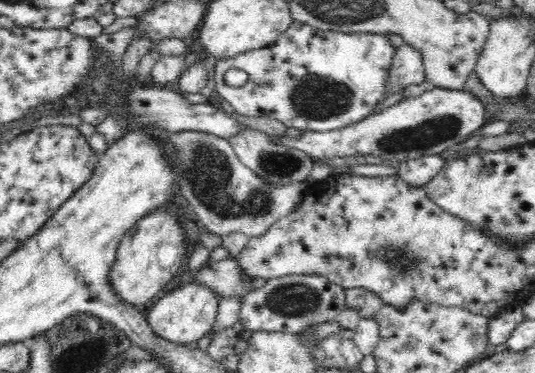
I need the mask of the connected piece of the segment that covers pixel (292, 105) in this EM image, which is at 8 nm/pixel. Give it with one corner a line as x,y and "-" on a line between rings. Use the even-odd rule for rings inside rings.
296,22
269,46
218,60
215,65
214,95
226,99
236,113
246,117
272,117
287,128
303,131
334,131
362,121
374,113
376,105
388,95
388,73
396,50
388,37
378,33
322,31
-
228,69
246,71
247,82
239,87
227,85
224,73

